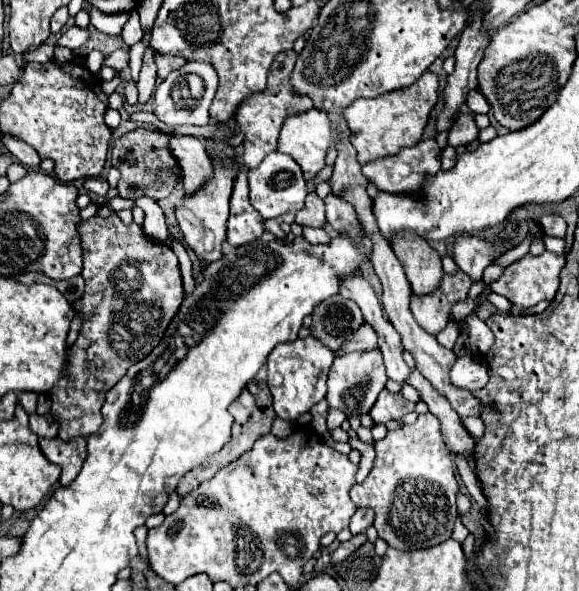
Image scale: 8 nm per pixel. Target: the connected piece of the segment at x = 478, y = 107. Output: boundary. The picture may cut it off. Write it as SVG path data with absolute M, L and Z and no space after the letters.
M472 92L472 94L468 94L466 104L470 106L470 110L472 110L474 114L486 114L486 112L490 110L488 104L484 102L484 96L482 96L480 92Z

